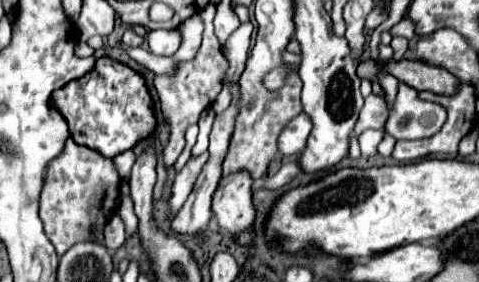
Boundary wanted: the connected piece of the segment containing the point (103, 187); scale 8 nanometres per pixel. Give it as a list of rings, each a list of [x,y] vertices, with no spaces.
[[[71,137],[67,139],[63,153],[55,161],[51,161],[47,169],[39,209],[39,215],[45,223],[45,233],[55,245],[59,257],[79,241],[103,241],[103,229],[115,215],[115,207],[119,201],[119,183],[121,179],[113,159],[77,145]]]

